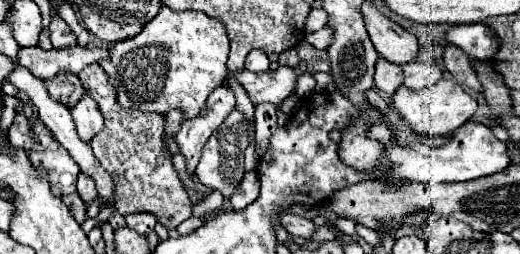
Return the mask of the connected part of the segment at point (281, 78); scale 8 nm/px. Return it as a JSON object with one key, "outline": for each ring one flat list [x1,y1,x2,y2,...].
{"outline":[[299,59,297,67,281,65,279,69,265,71,265,73,251,73,251,71,243,69,237,75,237,79,249,93,253,105,259,105,265,101,279,105,285,97,293,95,297,77,303,73,307,73,307,63,303,59]]}

